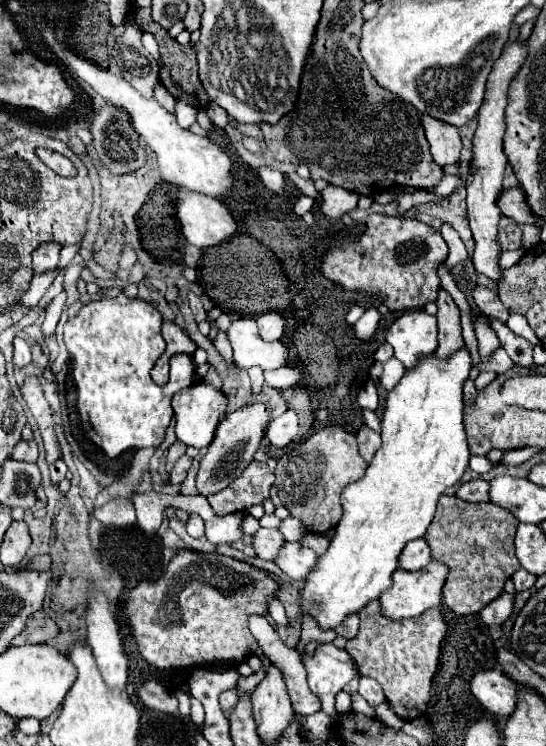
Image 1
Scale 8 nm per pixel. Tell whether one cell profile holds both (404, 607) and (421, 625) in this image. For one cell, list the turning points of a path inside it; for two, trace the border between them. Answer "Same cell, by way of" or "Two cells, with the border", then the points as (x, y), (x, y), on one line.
Two cells, with the border (380, 599), (381, 613), (389, 619), (396, 620), (412, 619), (422, 614), (422, 612), (428, 611), (430, 608), (440, 606)

